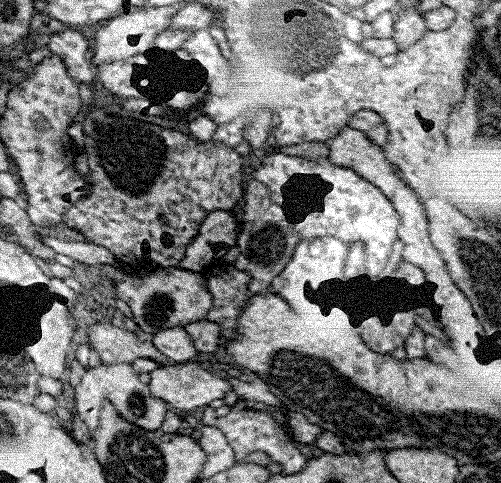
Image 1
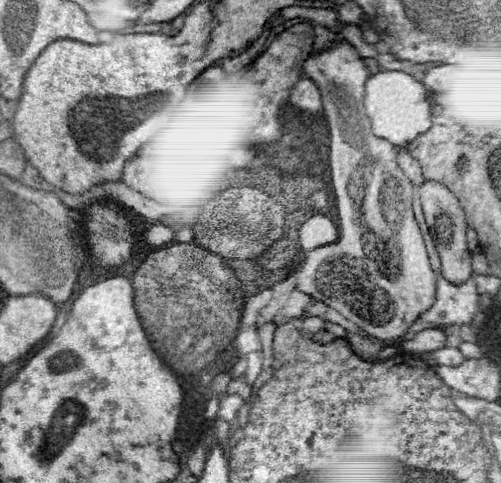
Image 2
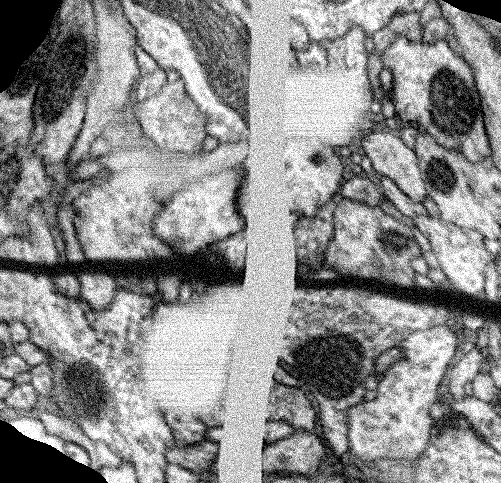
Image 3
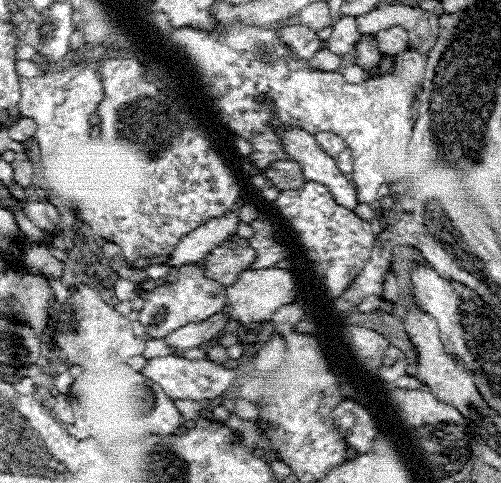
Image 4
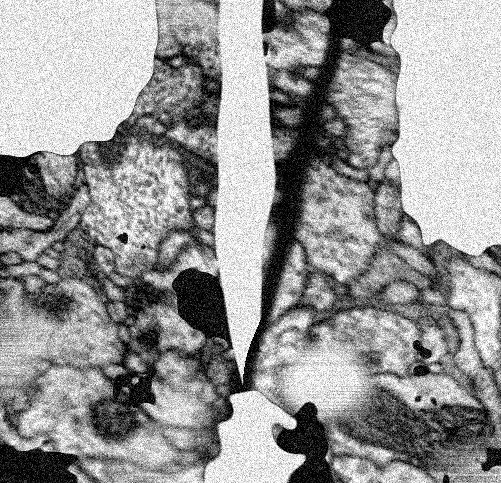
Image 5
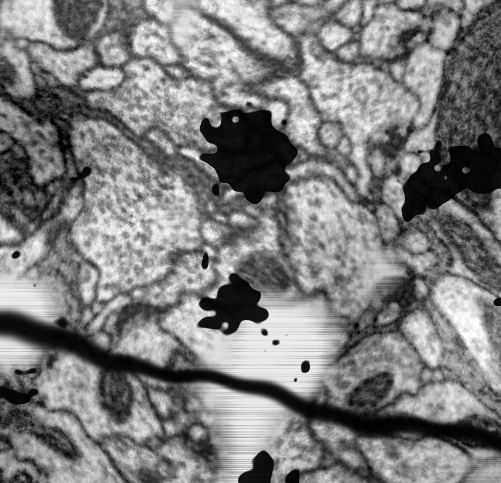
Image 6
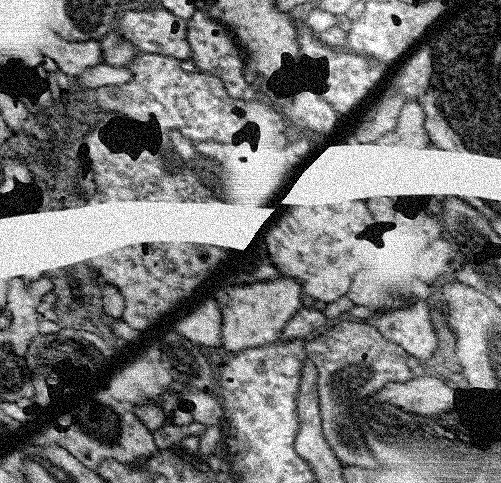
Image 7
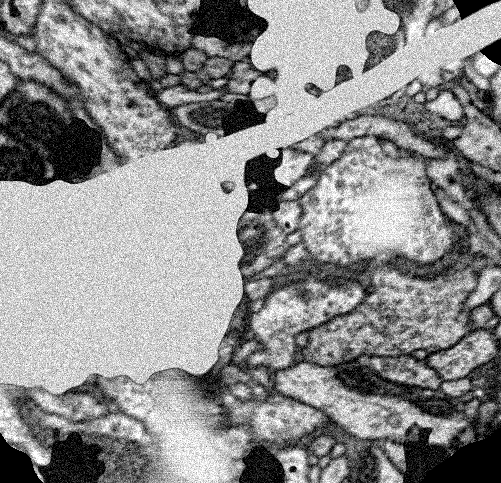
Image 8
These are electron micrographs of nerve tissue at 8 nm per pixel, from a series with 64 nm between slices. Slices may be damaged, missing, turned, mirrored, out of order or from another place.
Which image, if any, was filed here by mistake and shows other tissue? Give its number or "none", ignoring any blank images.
2

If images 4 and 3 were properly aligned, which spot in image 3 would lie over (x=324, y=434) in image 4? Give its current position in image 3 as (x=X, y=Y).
(x=334, y=67)

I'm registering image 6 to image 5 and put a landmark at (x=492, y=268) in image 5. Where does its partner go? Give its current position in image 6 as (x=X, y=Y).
(x=464, y=270)

